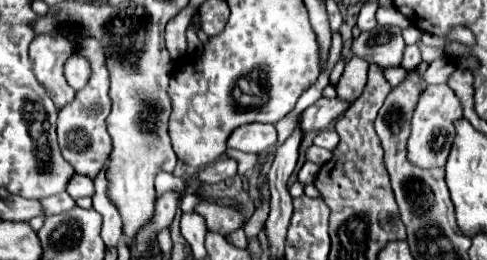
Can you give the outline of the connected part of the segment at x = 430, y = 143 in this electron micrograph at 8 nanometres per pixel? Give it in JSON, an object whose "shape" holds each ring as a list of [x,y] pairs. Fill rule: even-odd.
{"shape":[[[448,84],[426,86],[412,118],[412,134],[408,140],[408,158],[420,168],[444,166],[454,142],[454,122],[462,120],[462,104]]]}

